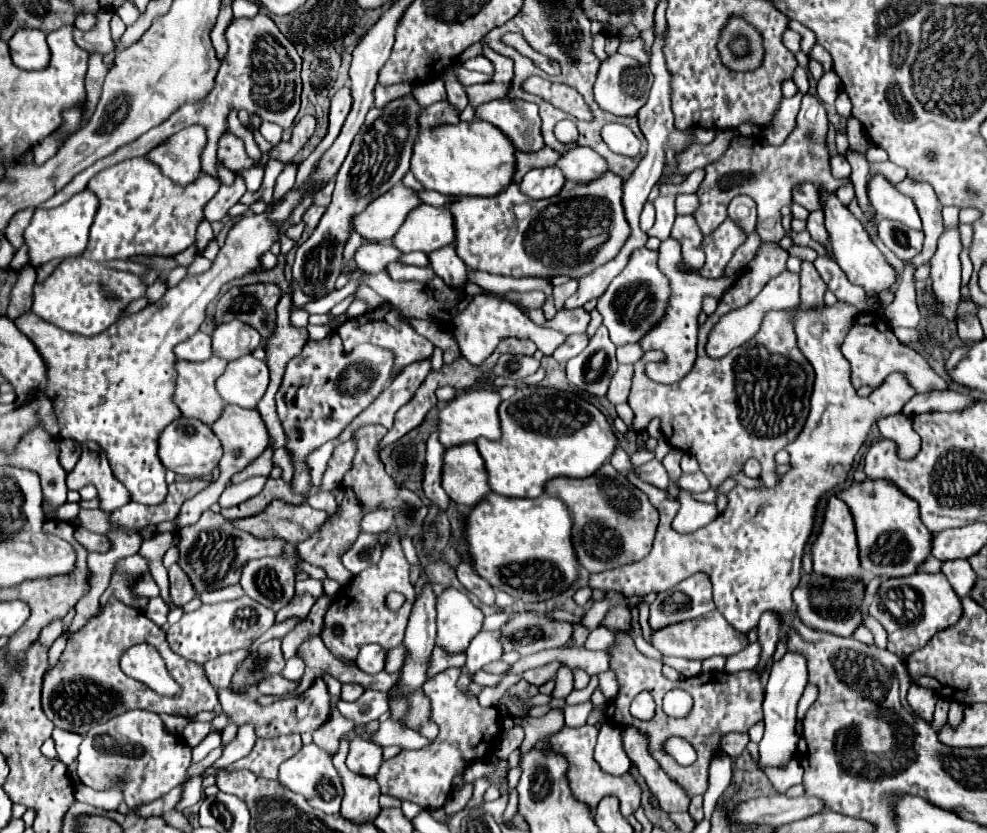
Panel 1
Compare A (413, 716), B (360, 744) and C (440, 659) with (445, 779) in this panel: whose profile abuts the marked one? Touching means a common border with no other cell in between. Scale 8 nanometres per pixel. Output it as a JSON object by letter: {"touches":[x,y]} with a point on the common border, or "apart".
{"A":{"touches":[430,711]},"B":{"touches":[379,768]},"C":{"touches":[443,670]}}

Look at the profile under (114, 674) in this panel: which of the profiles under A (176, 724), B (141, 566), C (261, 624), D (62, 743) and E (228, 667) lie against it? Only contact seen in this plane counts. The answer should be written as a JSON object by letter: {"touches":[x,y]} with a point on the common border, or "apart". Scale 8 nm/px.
{"A":{"touches":[176,714]},"B":{"touches":[121,601]},"C":{"touches":[178,653]},"D":{"touches":[68,730]},"E":{"touches":[207,678]}}

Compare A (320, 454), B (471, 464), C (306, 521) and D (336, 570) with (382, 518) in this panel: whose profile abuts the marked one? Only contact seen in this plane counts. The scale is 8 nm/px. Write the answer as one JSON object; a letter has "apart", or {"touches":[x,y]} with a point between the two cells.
{"A":"apart","B":"apart","C":"apart","D":{"touches":[360,521]}}

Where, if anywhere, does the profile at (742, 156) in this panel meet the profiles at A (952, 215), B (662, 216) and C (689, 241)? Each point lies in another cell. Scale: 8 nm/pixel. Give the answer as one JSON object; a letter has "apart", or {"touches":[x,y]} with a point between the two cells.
{"A":"apart","B":"apart","C":{"touches":[697,225]}}

